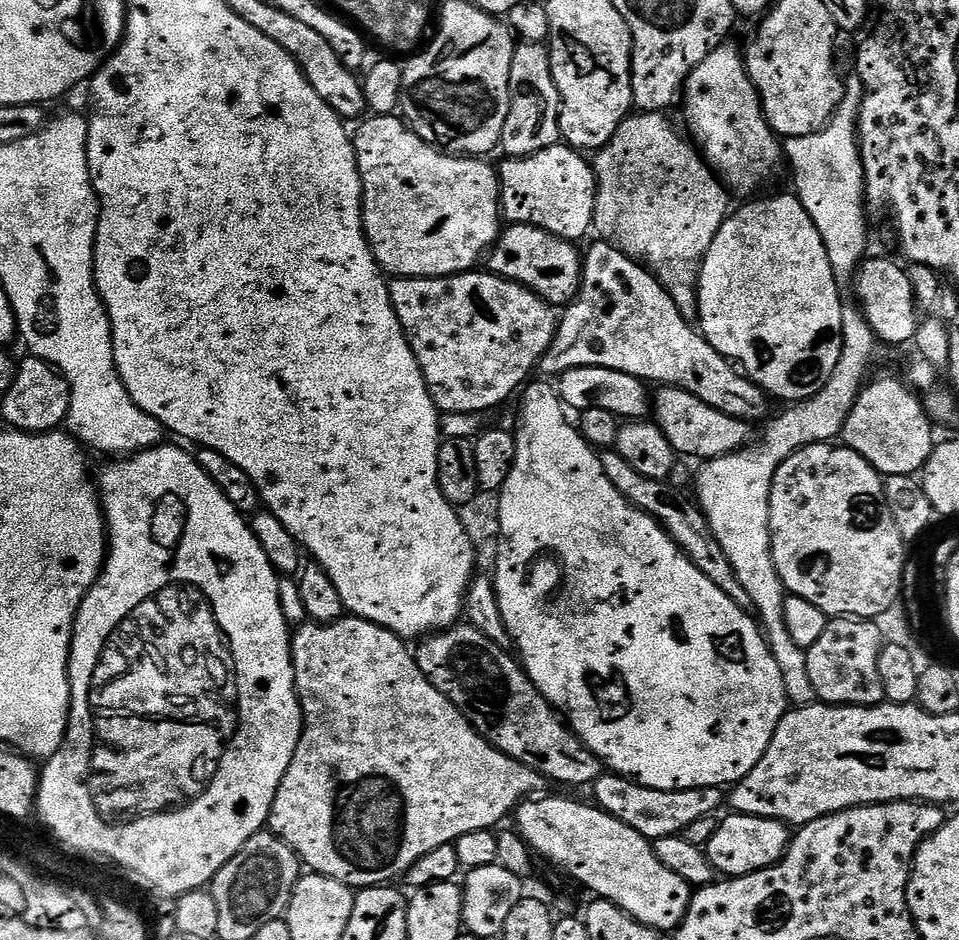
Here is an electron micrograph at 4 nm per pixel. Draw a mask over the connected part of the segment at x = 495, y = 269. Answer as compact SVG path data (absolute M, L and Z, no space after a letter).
M508 224L492 245L486 256L486 268L493 276L503 276L505 280L513 280L516 284L528 288L538 294L547 304L567 306L580 292L582 252L571 240L563 240L541 228L529 224Z

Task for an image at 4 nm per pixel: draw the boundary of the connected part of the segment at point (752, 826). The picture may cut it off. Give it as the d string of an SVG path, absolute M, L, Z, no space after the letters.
M728 814L728 817L720 820L718 830L714 830L714 838L710 838L706 845L706 853L712 867L721 877L735 878L774 866L788 853L789 843L789 825L780 820Z

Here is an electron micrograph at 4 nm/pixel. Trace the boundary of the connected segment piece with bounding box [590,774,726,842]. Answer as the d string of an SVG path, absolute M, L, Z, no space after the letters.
M602 774L591 785L594 803L606 814L618 818L618 822L626 822L638 834L650 841L657 841L667 836L679 836L690 826L690 822L698 822L698 818L719 813L719 808L726 804L724 788L691 788L690 790L654 790L628 780L625 776Z

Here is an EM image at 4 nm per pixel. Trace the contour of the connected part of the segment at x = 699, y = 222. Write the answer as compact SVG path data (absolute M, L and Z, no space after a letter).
M637 113L629 115L627 119L620 124L615 132L614 138L607 144L606 147L599 149L592 160L592 165L596 174L596 200L595 200L595 218L593 225L595 231L603 239L614 243L627 256L646 265L648 270L652 272L654 277L668 291L669 296L674 299L676 308L678 308L685 322L695 325L699 321L700 302L699 291L697 284L699 283L700 265L703 263L705 254L710 248L714 236L721 228L721 224L727 219L730 207L728 208L729 191L724 187L723 183L716 176L715 172L708 166L706 160L699 153L699 149L685 136L685 138L672 126L671 122L663 113Z

